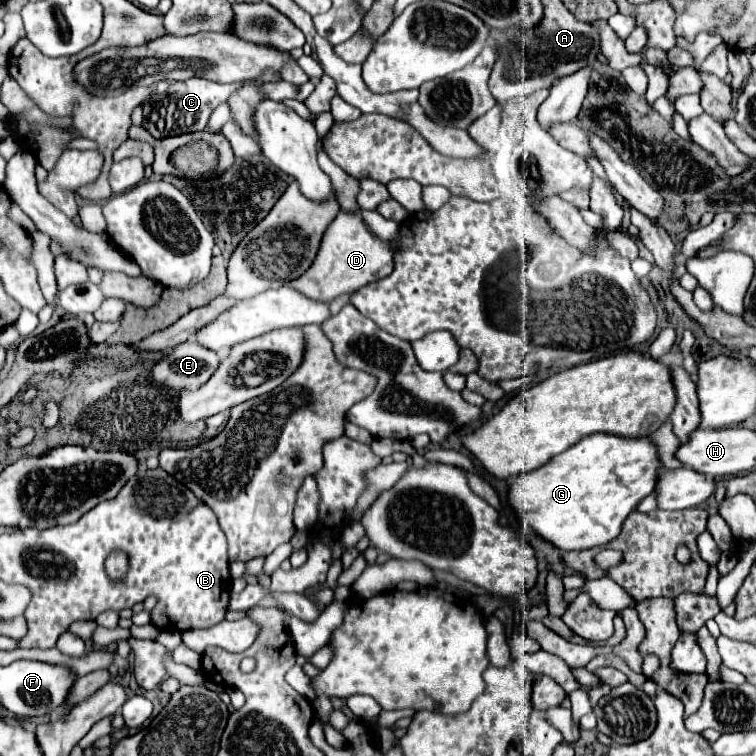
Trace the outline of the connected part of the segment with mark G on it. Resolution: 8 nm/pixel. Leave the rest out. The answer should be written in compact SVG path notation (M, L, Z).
M592 434L544 466L522 474L508 492L520 522L562 552L604 546L620 534L628 514L652 494L660 462L650 438Z

